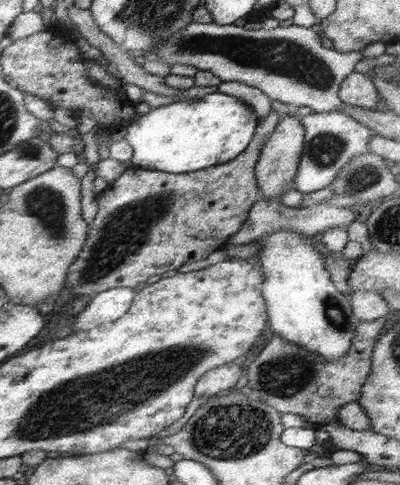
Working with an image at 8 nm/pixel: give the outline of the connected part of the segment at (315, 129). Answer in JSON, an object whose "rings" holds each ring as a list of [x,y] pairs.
{"rings":[[[341,110],[332,112],[310,113],[300,117],[305,125],[305,151],[301,160],[301,166],[295,180],[295,190],[305,194],[322,190],[330,186],[337,178],[339,172],[355,156],[370,153],[370,138],[378,136],[372,128],[368,128],[356,117]]]}

